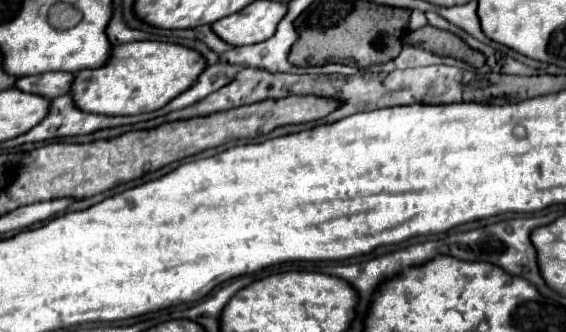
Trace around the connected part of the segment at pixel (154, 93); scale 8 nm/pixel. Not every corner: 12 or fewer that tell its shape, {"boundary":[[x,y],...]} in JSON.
{"boundary":[[156,40],[114,46],[76,74],[80,110],[154,112],[194,86],[206,58]]}

